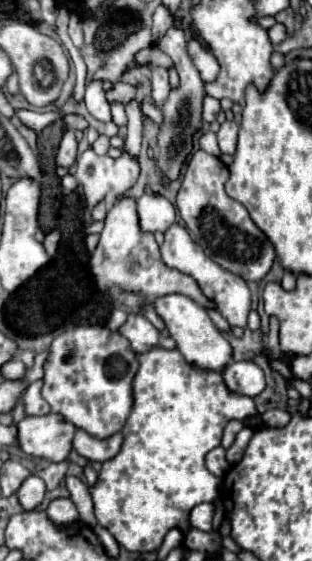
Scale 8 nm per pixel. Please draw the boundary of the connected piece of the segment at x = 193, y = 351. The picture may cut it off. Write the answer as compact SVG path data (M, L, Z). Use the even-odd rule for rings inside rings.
M166 294L166 296L154 298L152 306L154 306L156 314L164 320L170 336L176 340L178 350L184 354L184 358L190 364L194 364L198 368L208 368L208 370L222 372L224 366L232 360L230 344L218 332L218 328L212 324L208 312L202 306L198 306L192 298L186 298L184 294Z

